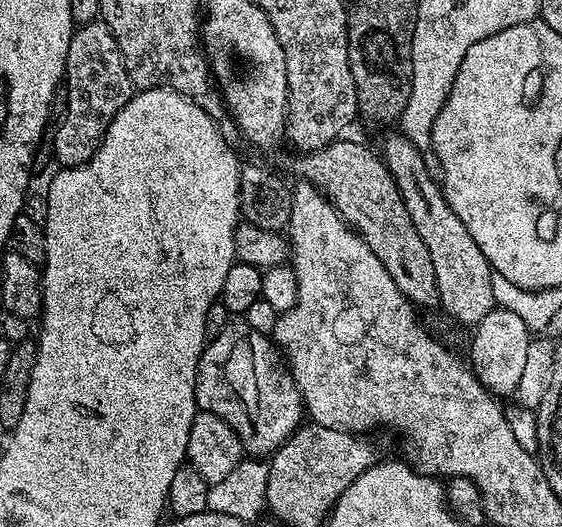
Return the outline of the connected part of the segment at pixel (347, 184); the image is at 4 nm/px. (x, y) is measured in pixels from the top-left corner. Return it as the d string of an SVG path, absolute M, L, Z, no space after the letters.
M339 139L322 149L307 152L294 169L301 180L318 186L327 201L335 205L347 225L363 237L374 254L384 263L388 275L400 287L400 291L415 306L439 304L436 287L436 271L432 271L432 259L428 259L428 247L420 239L420 231L404 207L404 199L396 187L394 177L386 169L383 158L358 141Z

